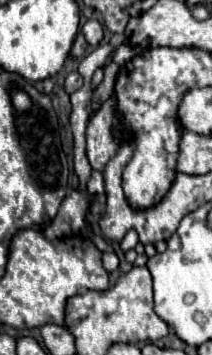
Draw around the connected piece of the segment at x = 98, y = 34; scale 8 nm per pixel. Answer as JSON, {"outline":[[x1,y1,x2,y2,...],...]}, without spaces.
{"outline":[[89,20,82,27,82,33,89,45,97,46,104,37,104,29,98,20]]}

